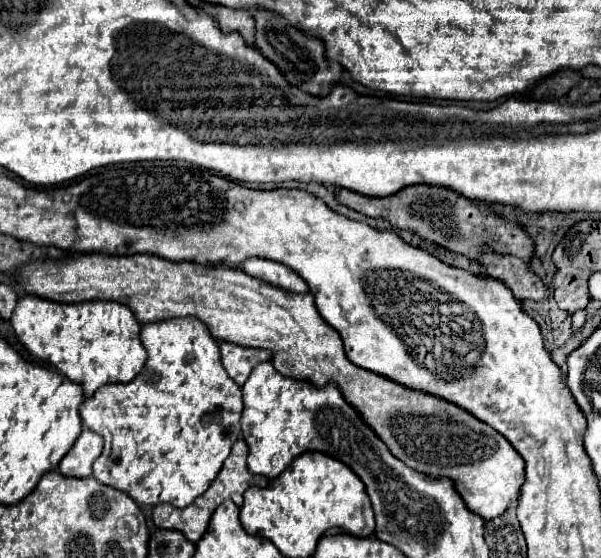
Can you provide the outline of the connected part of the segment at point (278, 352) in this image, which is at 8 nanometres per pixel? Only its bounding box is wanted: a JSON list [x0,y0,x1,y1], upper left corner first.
[19,253,525,521]

